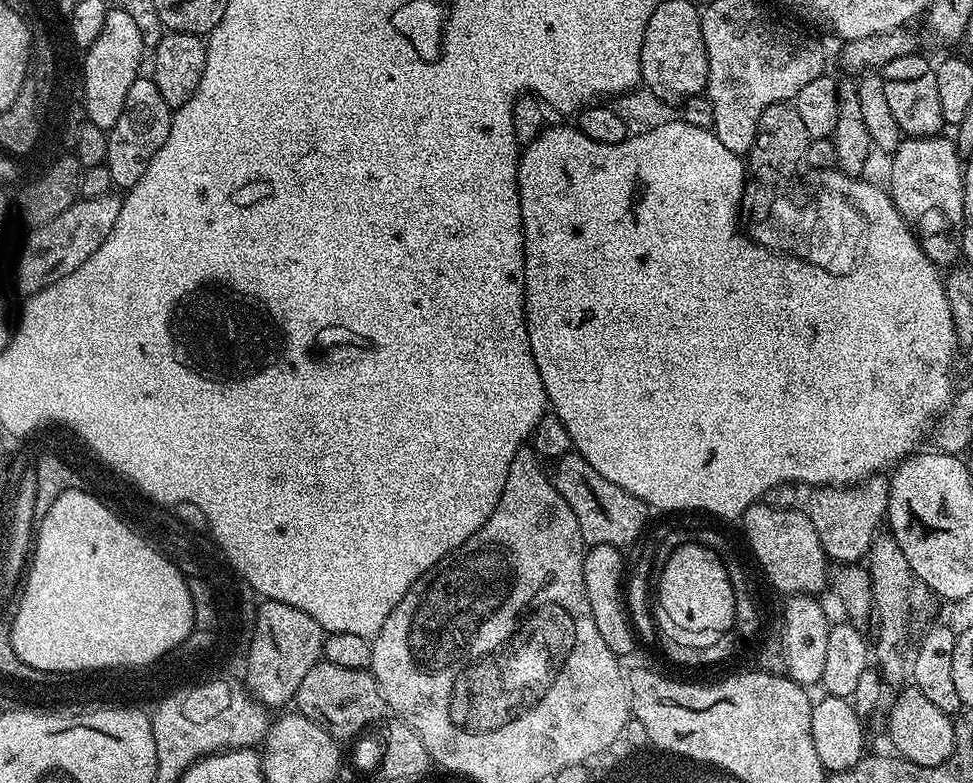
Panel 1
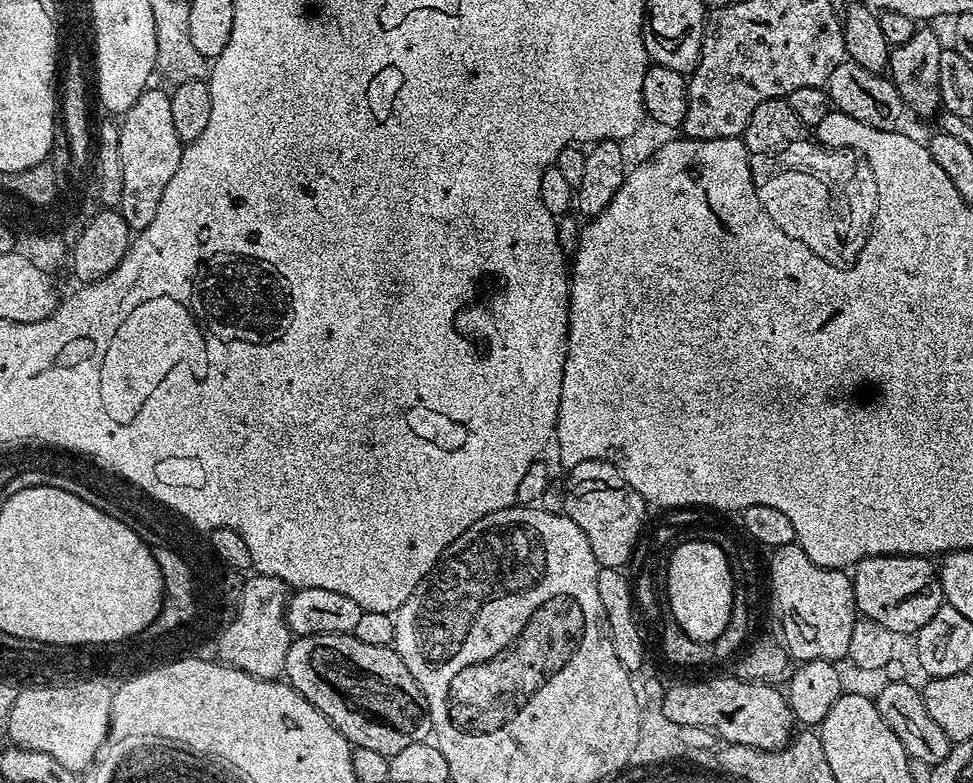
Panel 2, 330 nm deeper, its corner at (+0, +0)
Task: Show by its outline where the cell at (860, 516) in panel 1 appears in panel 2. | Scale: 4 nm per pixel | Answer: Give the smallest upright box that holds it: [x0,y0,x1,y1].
[851,556,944,634]

